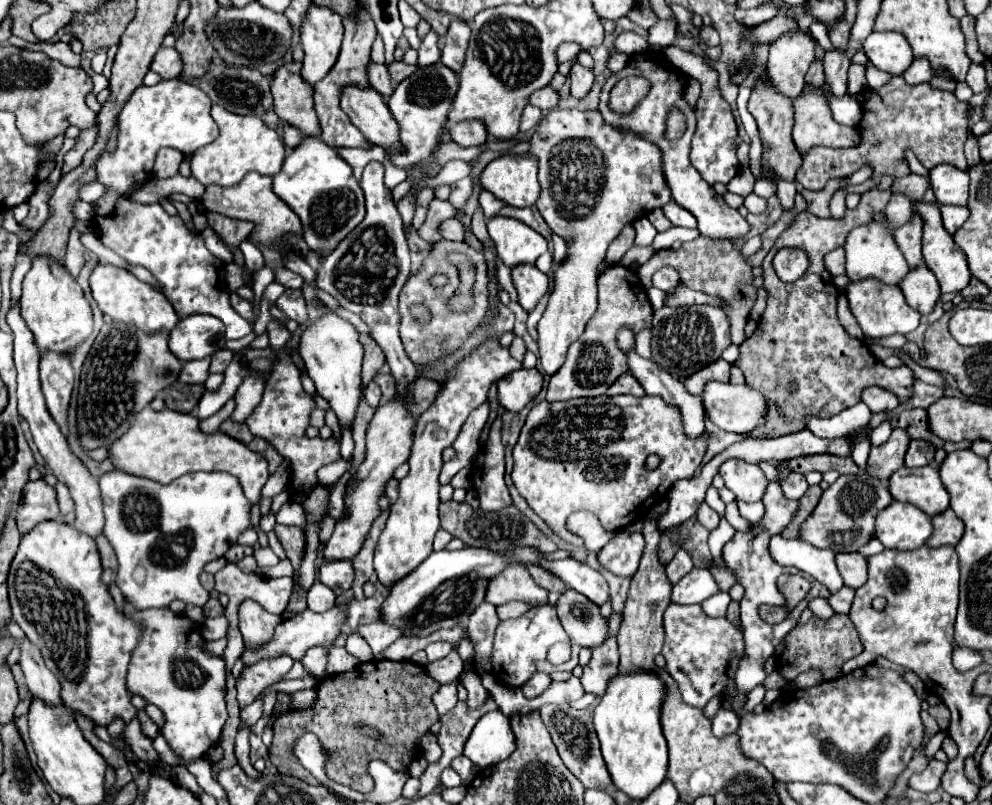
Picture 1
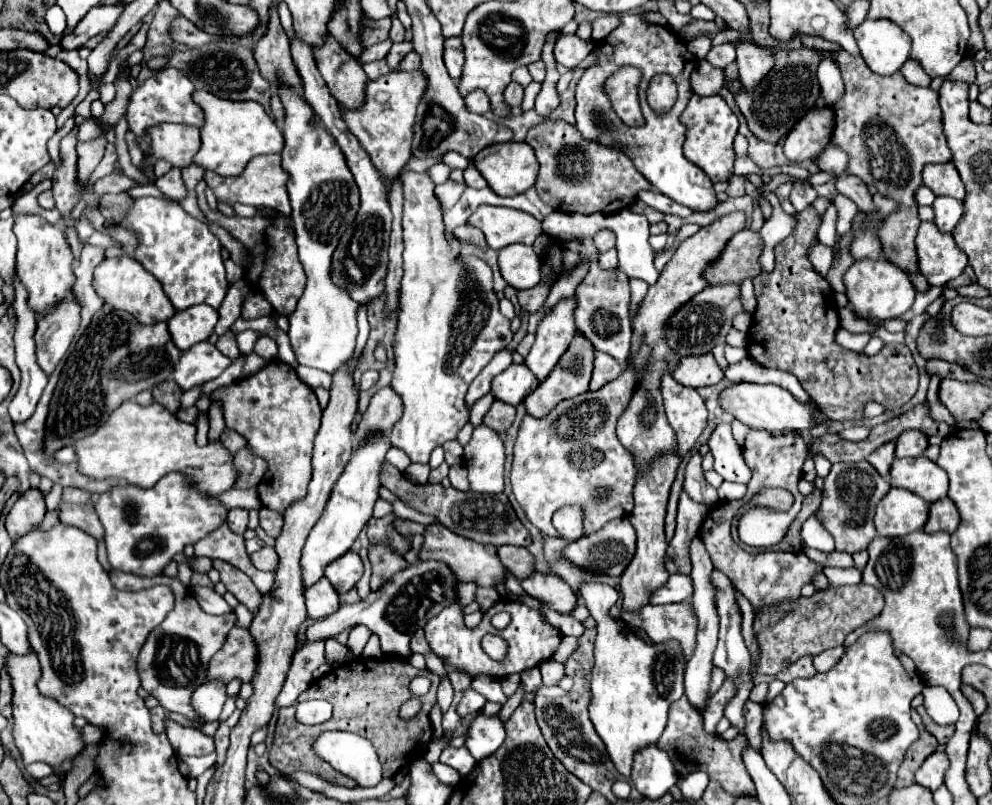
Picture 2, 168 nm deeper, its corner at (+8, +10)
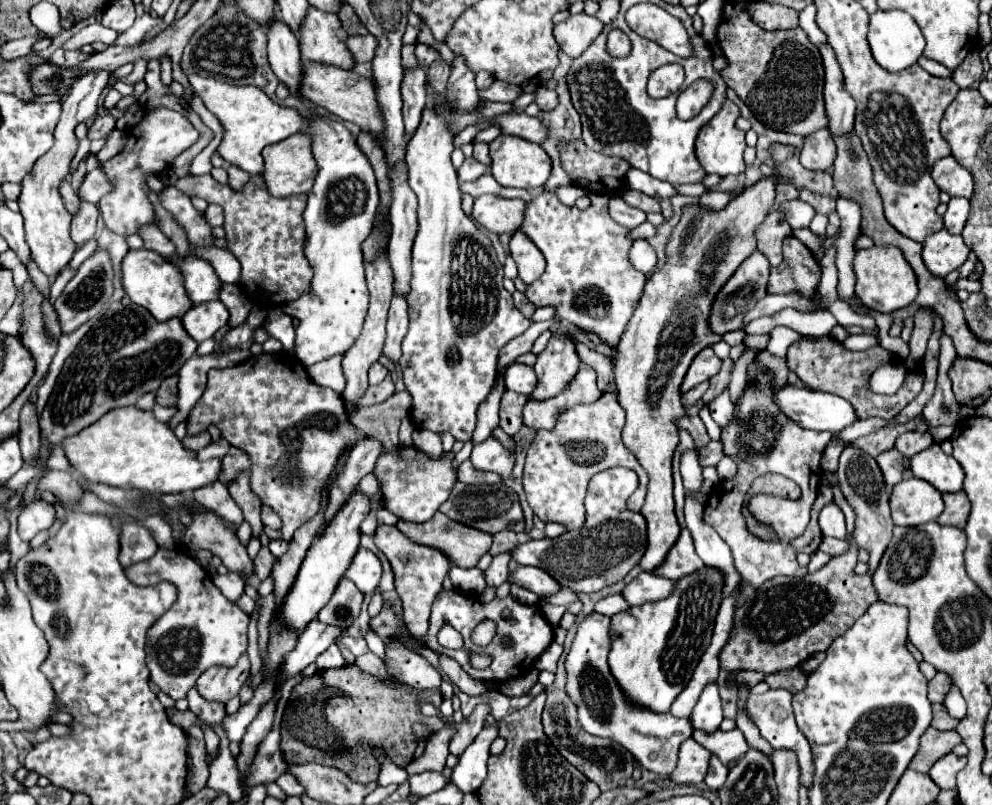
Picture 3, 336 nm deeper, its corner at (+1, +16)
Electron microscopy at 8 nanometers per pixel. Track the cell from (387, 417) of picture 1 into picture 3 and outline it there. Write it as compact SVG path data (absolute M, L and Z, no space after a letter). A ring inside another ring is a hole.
M355 488L355 496L351 496L351 500L343 504L343 508L325 524L323 532L313 540L295 578L295 586L289 590L287 598L283 600L281 608L283 620L279 620L283 622L283 626L303 630L313 618L317 618L317 612L329 602L339 578L343 578L345 570L351 564L351 558L359 548L359 536L361 536L359 526L367 518L369 510L371 510L371 498L363 494L359 488Z

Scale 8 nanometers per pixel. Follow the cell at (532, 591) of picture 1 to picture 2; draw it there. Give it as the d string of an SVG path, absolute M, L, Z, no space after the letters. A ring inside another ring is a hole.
M428 524L424 530L424 544L420 546L418 560L438 560L444 562L456 580L460 582L478 582L478 586L494 586L498 580L504 580L504 566L496 554L496 546L480 544L470 538L458 536L442 524Z

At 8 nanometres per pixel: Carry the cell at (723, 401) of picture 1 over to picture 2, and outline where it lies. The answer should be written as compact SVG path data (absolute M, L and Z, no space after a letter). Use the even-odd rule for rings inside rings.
M740 382L730 386L720 394L722 408L728 410L734 418L744 422L750 428L756 430L768 430L772 434L786 432L786 430L810 430L814 426L814 410L816 406L800 402L794 398L788 390L776 386L776 384L750 384Z

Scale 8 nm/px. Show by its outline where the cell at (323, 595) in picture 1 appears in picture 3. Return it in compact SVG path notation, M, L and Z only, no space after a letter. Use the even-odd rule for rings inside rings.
M343 578L339 580L331 600L327 602L327 606L321 608L317 618L325 624L349 626L357 618L361 602L363 602L363 594L357 590L357 586L351 580Z

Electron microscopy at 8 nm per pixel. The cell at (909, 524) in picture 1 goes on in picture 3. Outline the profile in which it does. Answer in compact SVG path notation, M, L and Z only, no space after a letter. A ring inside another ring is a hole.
M905 478L891 490L891 518L897 526L919 526L943 512L941 492L919 478Z

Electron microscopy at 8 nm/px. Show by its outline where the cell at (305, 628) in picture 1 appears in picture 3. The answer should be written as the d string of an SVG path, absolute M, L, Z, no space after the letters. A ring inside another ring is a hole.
M245 654L231 668L215 666L215 668L209 668L207 672L203 672L197 680L197 690L207 700L227 702L229 698L239 694L239 690L247 682L247 678L249 678L249 658Z

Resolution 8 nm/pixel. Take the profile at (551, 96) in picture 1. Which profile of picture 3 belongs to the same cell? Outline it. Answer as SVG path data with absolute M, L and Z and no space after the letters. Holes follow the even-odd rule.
M495 80L491 88L479 92L479 98L489 102L515 102L519 96L521 96L521 86L499 82L499 80Z

